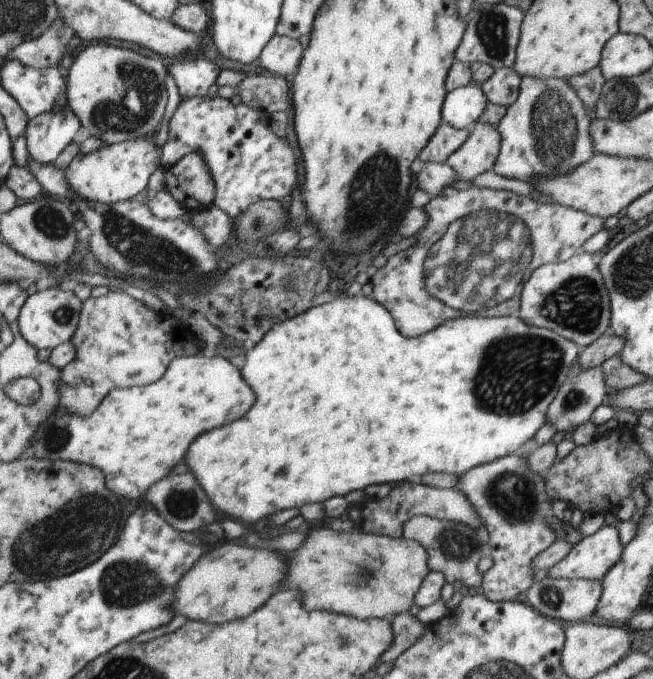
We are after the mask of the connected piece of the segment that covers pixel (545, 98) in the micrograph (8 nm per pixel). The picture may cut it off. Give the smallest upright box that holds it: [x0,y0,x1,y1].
[493,77,596,182]

